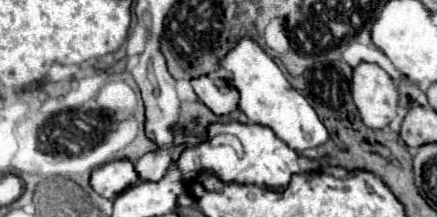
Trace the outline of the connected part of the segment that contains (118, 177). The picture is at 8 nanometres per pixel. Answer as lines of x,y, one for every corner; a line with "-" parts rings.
120,159
120,161
112,161
112,163
106,163
98,169
94,169
92,177
90,177
90,187
98,195
102,195
106,199
114,199
116,195
120,195
122,191
132,187
136,181
138,181
138,175
136,175
132,163
126,159

